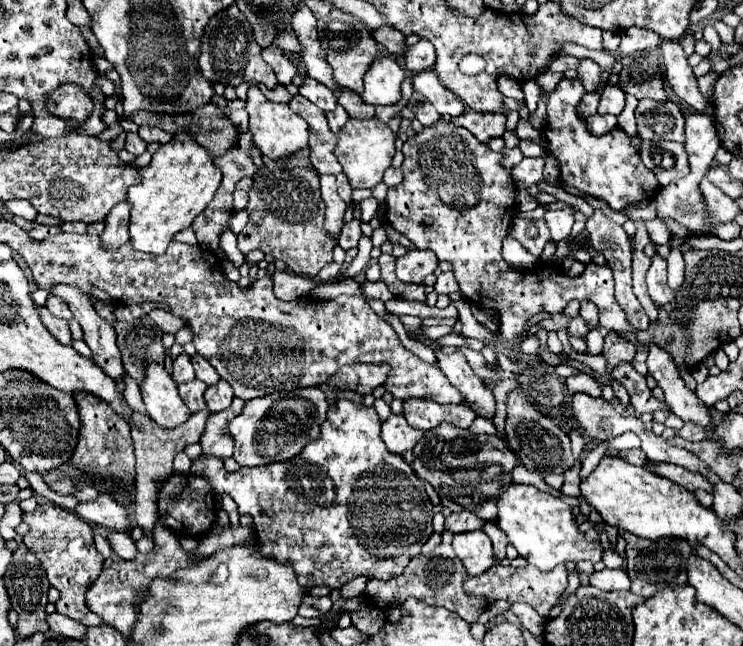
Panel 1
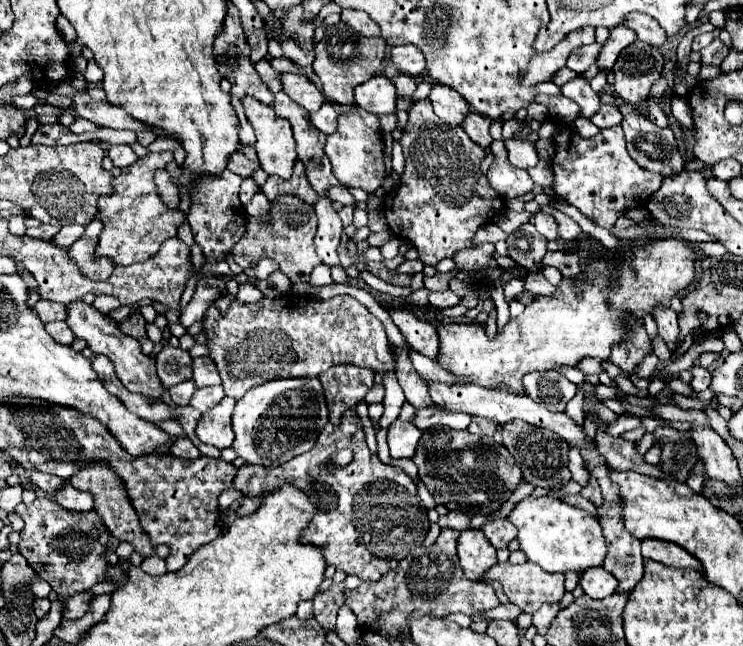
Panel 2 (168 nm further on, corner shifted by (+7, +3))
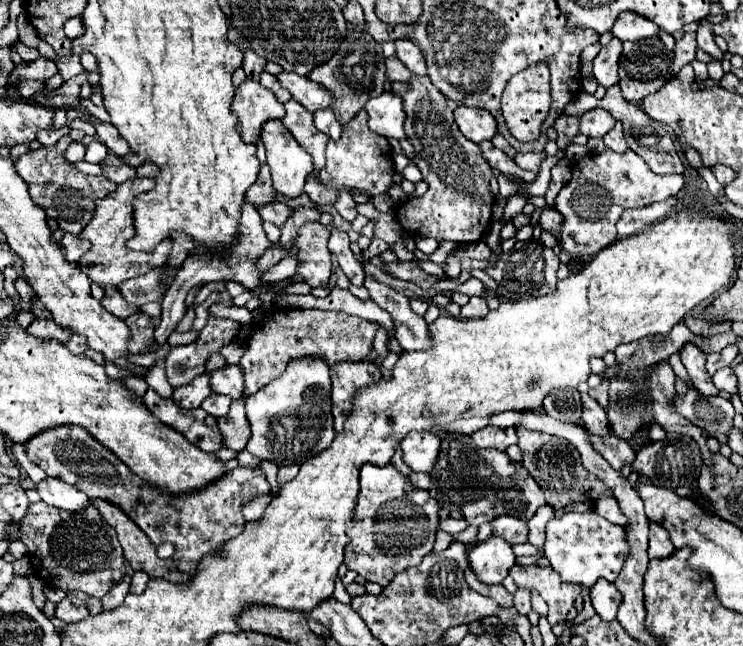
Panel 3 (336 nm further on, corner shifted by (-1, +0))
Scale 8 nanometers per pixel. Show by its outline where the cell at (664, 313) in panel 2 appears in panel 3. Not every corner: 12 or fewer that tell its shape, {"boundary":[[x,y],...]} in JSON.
{"boundary":[[694,345],[680,349],[692,385],[702,395],[718,395],[704,363],[706,355]]}

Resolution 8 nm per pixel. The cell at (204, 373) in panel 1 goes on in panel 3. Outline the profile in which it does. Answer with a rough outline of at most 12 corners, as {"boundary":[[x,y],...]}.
{"boundary":[[224,365],[210,371],[214,393],[242,397],[240,367]]}

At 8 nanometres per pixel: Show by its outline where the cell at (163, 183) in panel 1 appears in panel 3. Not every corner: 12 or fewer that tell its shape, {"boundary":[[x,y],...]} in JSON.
{"boundary":[[150,177],[120,183],[96,201],[78,261],[98,285],[120,285],[164,265],[172,239],[132,251],[132,203]]}

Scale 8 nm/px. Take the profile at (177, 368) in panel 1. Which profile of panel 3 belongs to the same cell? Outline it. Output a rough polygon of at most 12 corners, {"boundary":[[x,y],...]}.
{"boundary":[[212,319],[190,345],[166,355],[166,377],[180,387],[202,375],[238,331],[232,319]]}

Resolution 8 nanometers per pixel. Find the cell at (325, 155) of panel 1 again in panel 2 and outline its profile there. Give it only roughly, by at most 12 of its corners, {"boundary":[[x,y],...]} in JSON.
{"boundary":[[284,92],[274,110],[296,138],[298,160],[318,196],[332,186],[350,188],[332,176],[324,154],[326,136],[308,112]]}

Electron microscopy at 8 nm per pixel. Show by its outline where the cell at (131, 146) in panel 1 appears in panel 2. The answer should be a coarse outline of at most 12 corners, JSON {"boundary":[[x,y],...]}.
{"boundary":[[128,144],[110,146],[116,168],[136,164],[138,156]]}

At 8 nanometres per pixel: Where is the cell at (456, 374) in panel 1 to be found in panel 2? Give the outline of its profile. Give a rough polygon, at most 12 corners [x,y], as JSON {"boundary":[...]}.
{"boundary":[[386,306],[412,350],[436,360],[436,328],[406,308]]}

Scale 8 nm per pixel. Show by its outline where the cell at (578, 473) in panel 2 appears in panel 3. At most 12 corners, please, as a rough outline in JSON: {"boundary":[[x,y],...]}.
{"boundary":[[606,493],[594,503],[594,511],[604,519],[624,525],[616,499]]}

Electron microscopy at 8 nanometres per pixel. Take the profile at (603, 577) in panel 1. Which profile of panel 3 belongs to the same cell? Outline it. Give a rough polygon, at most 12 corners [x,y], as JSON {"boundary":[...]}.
{"boundary":[[606,579],[590,589],[596,613],[604,621],[616,619],[622,595]]}

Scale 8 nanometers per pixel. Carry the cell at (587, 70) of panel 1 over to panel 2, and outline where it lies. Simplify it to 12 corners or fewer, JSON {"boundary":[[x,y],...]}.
{"boundary":[[576,76],[562,94],[580,106],[580,118],[592,118],[602,106],[590,82]]}

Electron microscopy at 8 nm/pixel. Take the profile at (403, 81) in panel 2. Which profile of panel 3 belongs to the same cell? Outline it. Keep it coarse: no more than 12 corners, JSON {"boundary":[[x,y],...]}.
{"boundary":[[396,57],[386,59],[390,81],[410,83],[412,73]]}

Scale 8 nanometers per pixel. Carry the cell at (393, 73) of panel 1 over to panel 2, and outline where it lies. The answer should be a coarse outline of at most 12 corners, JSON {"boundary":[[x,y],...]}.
{"boundary":[[386,76],[356,86],[358,106],[396,114],[396,88]]}

